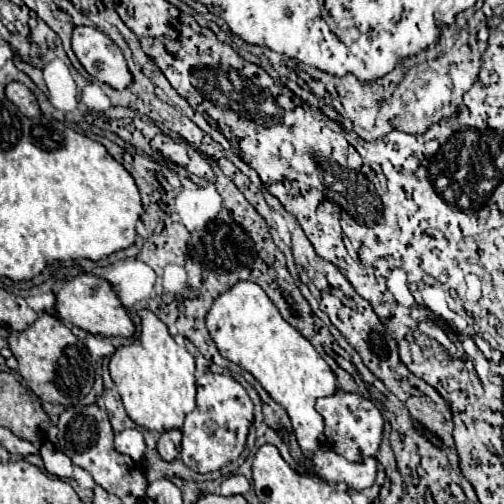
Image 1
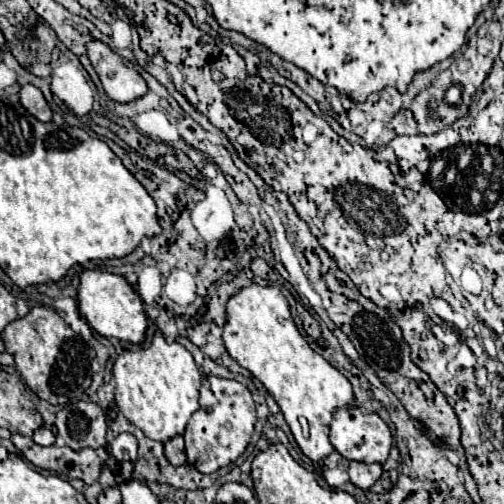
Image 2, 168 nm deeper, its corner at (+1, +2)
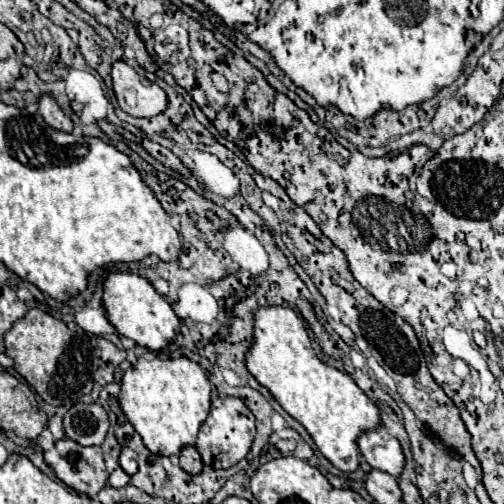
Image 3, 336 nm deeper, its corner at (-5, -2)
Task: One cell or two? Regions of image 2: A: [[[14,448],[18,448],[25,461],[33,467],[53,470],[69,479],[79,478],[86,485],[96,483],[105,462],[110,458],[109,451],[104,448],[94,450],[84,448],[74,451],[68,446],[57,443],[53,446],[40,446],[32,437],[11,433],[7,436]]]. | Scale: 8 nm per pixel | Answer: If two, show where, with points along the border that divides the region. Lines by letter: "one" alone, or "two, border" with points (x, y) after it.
A: one

